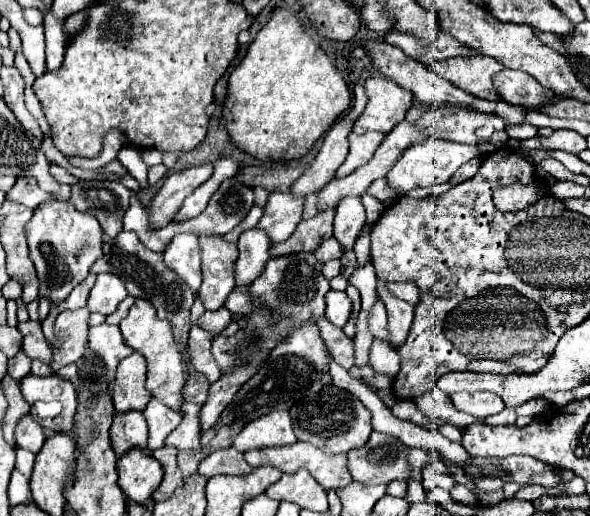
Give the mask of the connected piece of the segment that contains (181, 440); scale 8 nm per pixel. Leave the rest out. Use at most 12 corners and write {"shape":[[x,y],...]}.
{"shape":[[183,402],[183,422],[167,436],[179,452],[199,450],[201,406]]}

